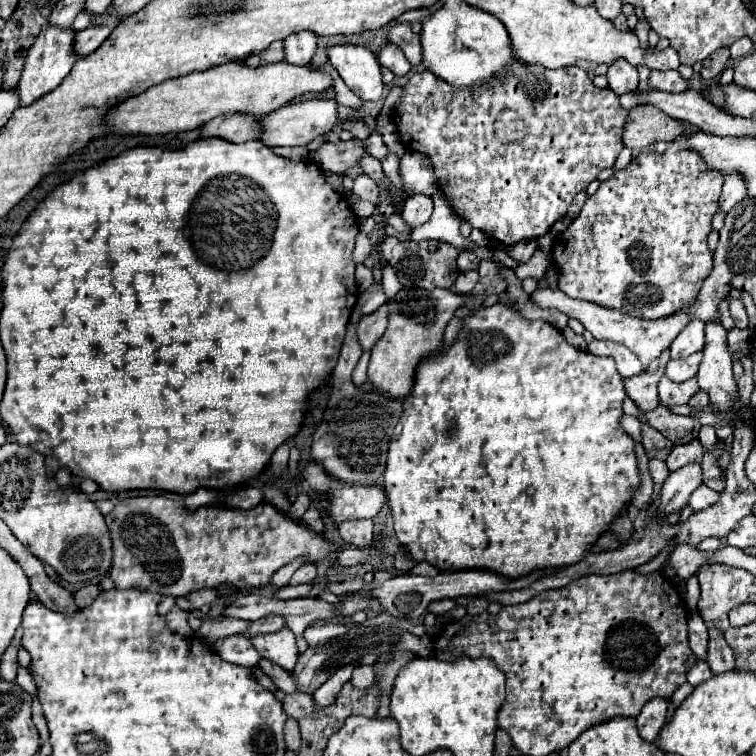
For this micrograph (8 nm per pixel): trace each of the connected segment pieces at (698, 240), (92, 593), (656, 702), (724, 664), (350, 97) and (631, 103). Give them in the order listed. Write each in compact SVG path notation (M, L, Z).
M686 138L670 142L662 154L640 152L628 168L614 172L600 184L598 192L586 200L578 218L556 238L552 256L560 272L560 290L572 298L624 314L630 312L644 320L658 320L688 306L712 270L706 238L712 228L712 216L718 210L720 190L722 174L708 170Z
M87 585L77 591L74 594L75 603L79 608L84 608L90 604L91 601L94 601L94 599L99 594L99 587L97 585Z
M654 698L644 706L644 710L638 714L638 732L646 742L654 742L666 724L666 712L668 712L668 702L664 698Z
M710 628L710 644L708 644L708 658L706 662L710 664L712 672L714 674L720 674L720 672L728 672L728 670L734 670L734 652L732 648L728 646L728 642L724 640L724 634L716 628Z
M325 63L320 67L321 70L330 74L334 80L334 89L336 91L335 100L344 106L351 108L362 107L363 101L358 98L349 88L344 81L340 78L339 74L332 68L331 64Z
M635 93L624 94L619 97L620 104L624 109L630 110L638 105L646 104L646 99L643 96L638 96Z

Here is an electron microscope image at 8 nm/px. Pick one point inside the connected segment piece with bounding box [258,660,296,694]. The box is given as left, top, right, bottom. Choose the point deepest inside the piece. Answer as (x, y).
(283, 680)

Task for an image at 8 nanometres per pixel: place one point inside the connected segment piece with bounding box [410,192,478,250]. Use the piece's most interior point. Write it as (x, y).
(445, 224)

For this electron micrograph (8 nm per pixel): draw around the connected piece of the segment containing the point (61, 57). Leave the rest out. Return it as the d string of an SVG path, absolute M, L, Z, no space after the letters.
M48 26L44 32L40 32L36 42L28 50L28 58L24 62L20 82L16 84L20 106L30 106L40 96L52 92L68 76L68 72L72 70L72 66L76 62L76 54L74 54L72 46L74 46L74 32L70 28L62 30L56 26Z

